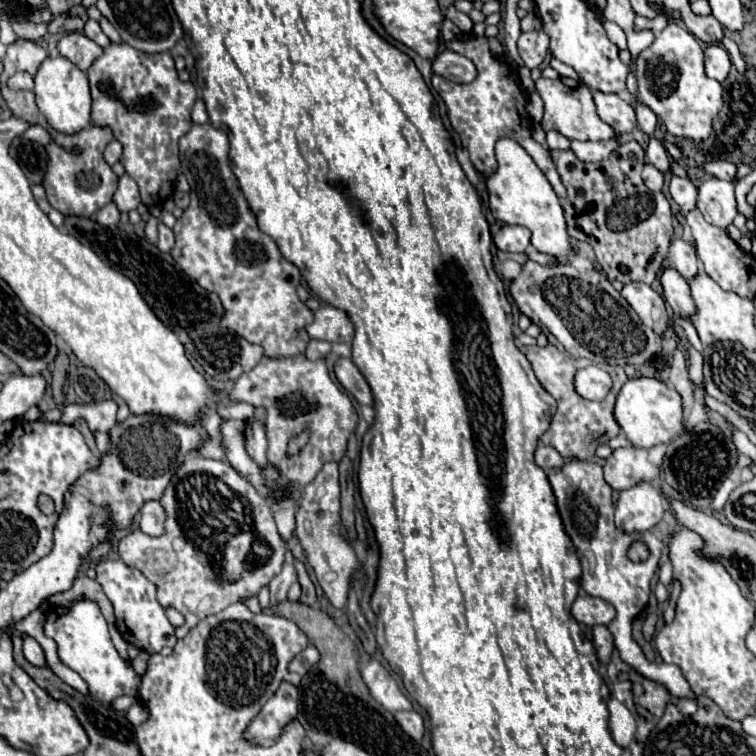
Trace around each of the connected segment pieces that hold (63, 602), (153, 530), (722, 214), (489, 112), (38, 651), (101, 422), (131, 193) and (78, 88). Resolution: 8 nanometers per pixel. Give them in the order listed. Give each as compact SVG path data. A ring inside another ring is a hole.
M78 576L78 578L74 580L74 584L72 584L70 590L50 596L48 602L50 602L52 606L70 606L72 602L76 602L76 600L80 600L80 598L96 600L96 602L100 604L100 608L102 608L106 620L110 620L110 624L114 624L114 618L112 618L112 604L110 604L110 600L104 596L102 586L100 586L96 580L88 578L88 576Z
M148 500L140 508L140 530L148 536L162 536L164 534L164 510L158 500Z
M708 178L698 186L698 210L704 214L706 222L726 228L736 218L736 198L734 184L726 180Z
M466 38L466 40L454 40L446 42L446 48L460 52L466 58L472 58L472 62L478 68L478 78L470 84L454 84L454 82L434 82L434 88L444 98L448 116L452 122L452 128L460 134L460 140L464 148L470 154L472 166L482 174L490 176L496 170L496 158L494 158L494 144L498 138L514 138L538 164L538 168L546 174L548 182L552 184L558 198L564 198L564 184L560 180L560 174L556 170L556 162L550 156L550 150L536 140L532 140L532 124L530 116L526 114L526 98L520 94L516 80L512 78L510 70L502 66L490 52L486 38Z
M30 636L24 638L24 656L26 656L26 660L28 660L30 664L34 664L34 666L44 666L44 664L46 664L42 646L40 646L34 638L30 638Z
M102 400L94 404L70 404L64 408L64 416L60 422L72 424L76 418L84 418L94 432L110 432L116 424L116 402Z
M120 176L118 180L118 190L114 194L114 202L118 204L120 212L130 212L140 206L140 194L138 194L138 184L128 176Z
M62 56L46 58L34 78L34 94L36 94L36 104L42 112L42 116L48 120L48 124L60 132L60 134L76 134L84 128L90 126L90 88L88 88L88 78L86 74L76 68L70 60L64 60Z

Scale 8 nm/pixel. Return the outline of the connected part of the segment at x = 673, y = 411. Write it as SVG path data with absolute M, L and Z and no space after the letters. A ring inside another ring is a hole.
M630 378L616 396L614 420L624 430L634 448L652 448L660 442L670 442L684 432L680 394L656 378Z

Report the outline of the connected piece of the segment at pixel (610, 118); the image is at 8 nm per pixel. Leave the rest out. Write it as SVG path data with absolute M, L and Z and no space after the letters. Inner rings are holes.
M594 92L594 102L596 102L600 118L606 124L610 124L616 130L616 134L630 134L634 130L634 126L636 126L636 112L620 96Z

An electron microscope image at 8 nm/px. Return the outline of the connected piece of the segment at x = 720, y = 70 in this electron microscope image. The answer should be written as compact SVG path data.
M710 44L706 46L704 54L706 54L706 76L724 82L730 72L730 56L726 48L720 44Z

